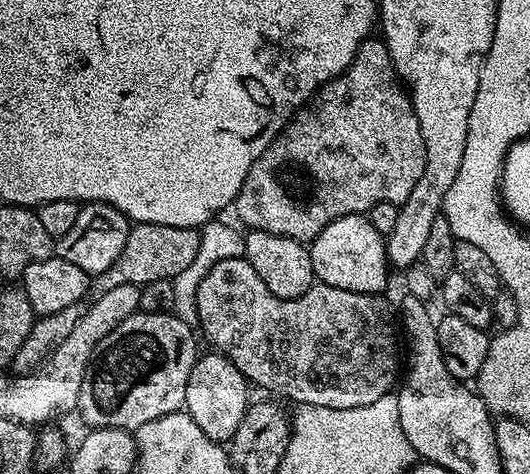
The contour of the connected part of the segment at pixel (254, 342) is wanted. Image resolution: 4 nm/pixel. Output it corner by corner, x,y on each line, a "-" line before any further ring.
237,256
236,258
228,258
227,260
216,262
206,271
200,286
196,290
194,310
196,324
200,332
200,327
202,327
203,334
214,343
211,345
221,352
223,356
227,356
236,366
236,370
240,370
240,374
244,374
247,381
255,389
258,387
263,388
266,392
275,392
276,395
283,396
286,400
294,400
293,403
295,405
311,404
312,406
328,406
336,410
348,410
352,406
368,406
372,402
376,402
376,398
384,398
391,395
400,380
400,332
396,327
395,313
393,311
390,313
389,302
381,300
382,298
381,295
372,292
340,290
336,286
328,286
321,282
315,282
307,292
300,294
300,298
288,298
287,300
276,298
270,293
268,286
264,286
264,282
260,282
256,270
252,270
249,262
242,256

